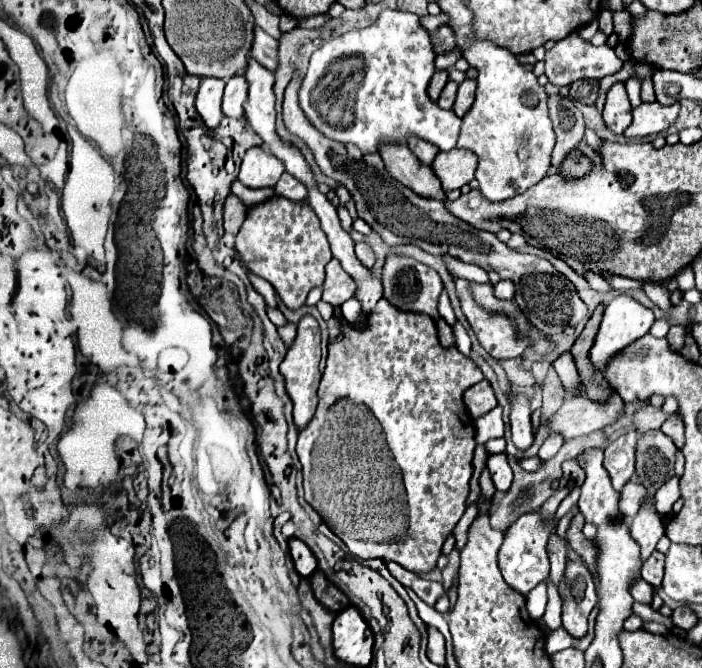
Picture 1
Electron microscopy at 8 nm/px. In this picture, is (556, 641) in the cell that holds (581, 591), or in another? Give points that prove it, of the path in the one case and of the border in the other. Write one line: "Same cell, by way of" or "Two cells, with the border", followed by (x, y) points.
Two cells, with the border (562, 627), (570, 636), (578, 639), (584, 638), (588, 632), (588, 617), (599, 603)

